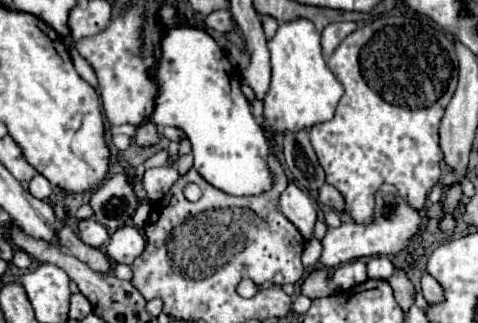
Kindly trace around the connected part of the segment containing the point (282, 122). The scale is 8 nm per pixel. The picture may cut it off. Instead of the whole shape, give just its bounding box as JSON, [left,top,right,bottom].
[264,18,344,132]

